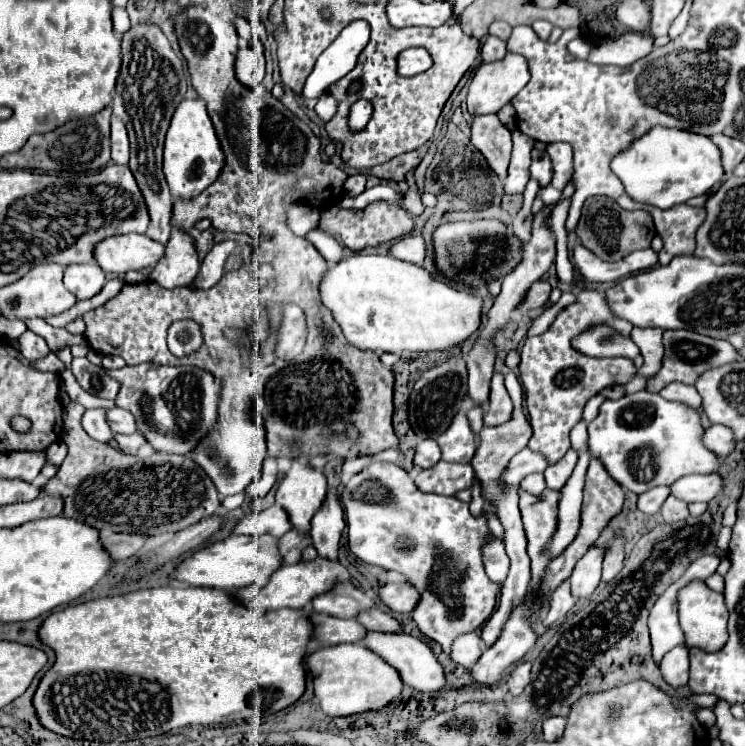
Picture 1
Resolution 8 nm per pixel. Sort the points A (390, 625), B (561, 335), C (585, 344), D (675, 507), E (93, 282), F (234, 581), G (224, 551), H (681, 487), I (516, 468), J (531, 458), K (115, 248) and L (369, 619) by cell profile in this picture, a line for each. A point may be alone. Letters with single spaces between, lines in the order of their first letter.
A L
B
C
D
E
F G
H
I J
K

